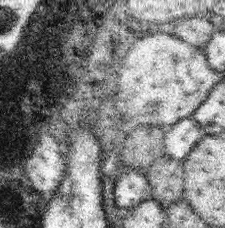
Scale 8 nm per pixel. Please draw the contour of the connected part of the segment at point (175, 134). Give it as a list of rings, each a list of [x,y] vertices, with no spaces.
[[[188,117],[179,120],[164,130],[165,155],[183,162],[202,137],[202,130],[196,119]]]

